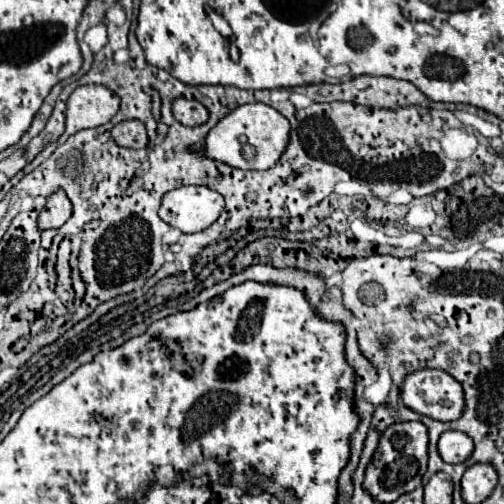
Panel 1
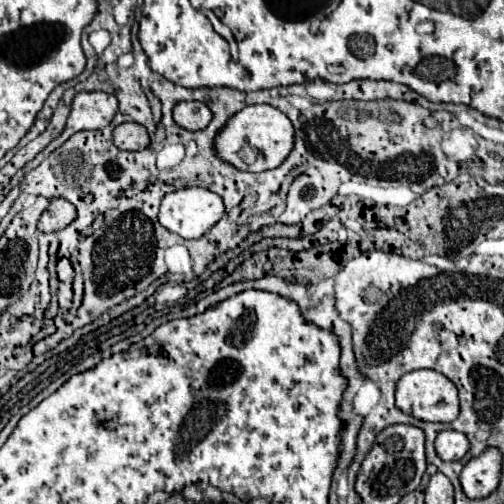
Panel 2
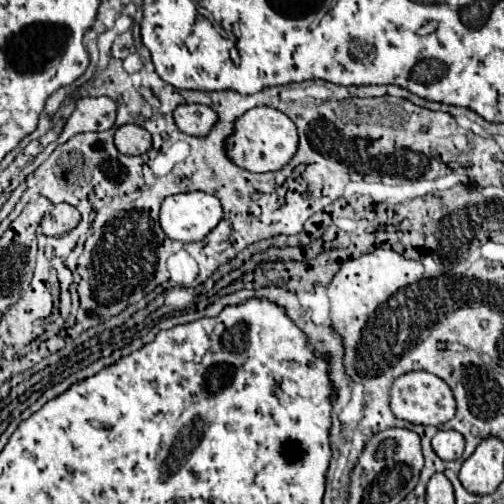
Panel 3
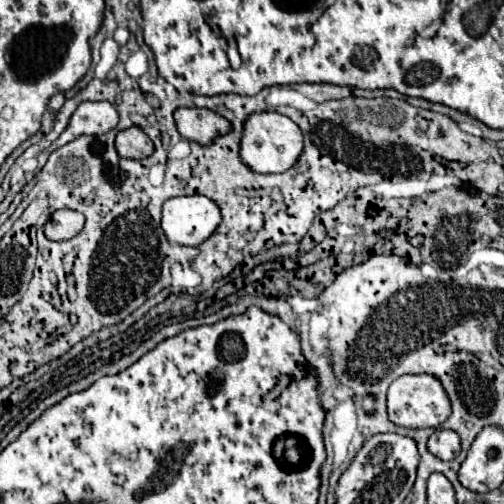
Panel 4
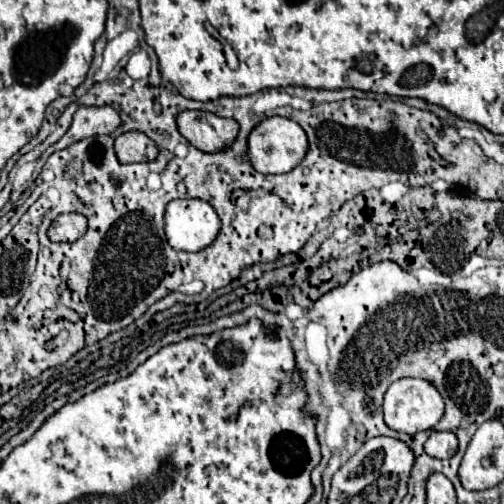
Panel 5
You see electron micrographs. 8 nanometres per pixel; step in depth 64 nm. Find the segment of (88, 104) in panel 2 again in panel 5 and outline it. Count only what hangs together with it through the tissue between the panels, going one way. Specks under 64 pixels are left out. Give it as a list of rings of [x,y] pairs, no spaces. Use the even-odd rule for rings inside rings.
[[[80,106],[78,112],[74,114],[68,136],[74,142],[78,142],[88,136],[112,134],[118,126],[120,126],[120,116],[112,106],[100,106],[100,108]]]

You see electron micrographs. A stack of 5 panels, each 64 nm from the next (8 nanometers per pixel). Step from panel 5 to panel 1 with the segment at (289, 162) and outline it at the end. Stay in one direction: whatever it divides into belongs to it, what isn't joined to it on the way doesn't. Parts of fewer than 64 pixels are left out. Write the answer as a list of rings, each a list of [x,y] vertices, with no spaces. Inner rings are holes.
[[[254,102],[236,108],[236,112],[230,112],[224,120],[220,120],[216,128],[212,128],[212,132],[206,136],[204,152],[212,160],[230,164],[240,170],[268,170],[284,154],[288,140],[290,140],[290,122],[272,106]]]

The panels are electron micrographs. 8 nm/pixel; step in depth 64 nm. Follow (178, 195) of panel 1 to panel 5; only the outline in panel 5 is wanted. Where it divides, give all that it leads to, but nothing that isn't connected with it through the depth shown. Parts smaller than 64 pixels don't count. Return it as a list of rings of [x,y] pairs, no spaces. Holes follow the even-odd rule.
[[[172,200],[166,206],[166,238],[174,250],[200,252],[220,232],[220,218],[204,200]]]

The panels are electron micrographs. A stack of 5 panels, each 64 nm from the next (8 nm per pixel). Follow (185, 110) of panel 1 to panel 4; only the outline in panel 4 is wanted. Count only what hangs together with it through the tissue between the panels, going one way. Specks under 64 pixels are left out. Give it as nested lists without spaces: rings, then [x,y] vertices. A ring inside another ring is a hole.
[[[178,108],[174,112],[178,132],[202,146],[212,144],[218,136],[224,136],[232,130],[230,122],[208,108]]]

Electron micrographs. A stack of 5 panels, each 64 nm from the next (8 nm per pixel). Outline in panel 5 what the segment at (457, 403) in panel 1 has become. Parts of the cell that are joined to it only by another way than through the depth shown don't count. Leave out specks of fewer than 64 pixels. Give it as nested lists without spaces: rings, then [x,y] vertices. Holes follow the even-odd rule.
[[[404,378],[394,382],[386,394],[384,394],[384,422],[388,428],[396,432],[406,432],[406,434],[416,434],[422,430],[430,430],[436,426],[440,416],[444,416],[444,400],[440,400],[440,394],[432,384],[426,380],[416,380],[416,378]]]

